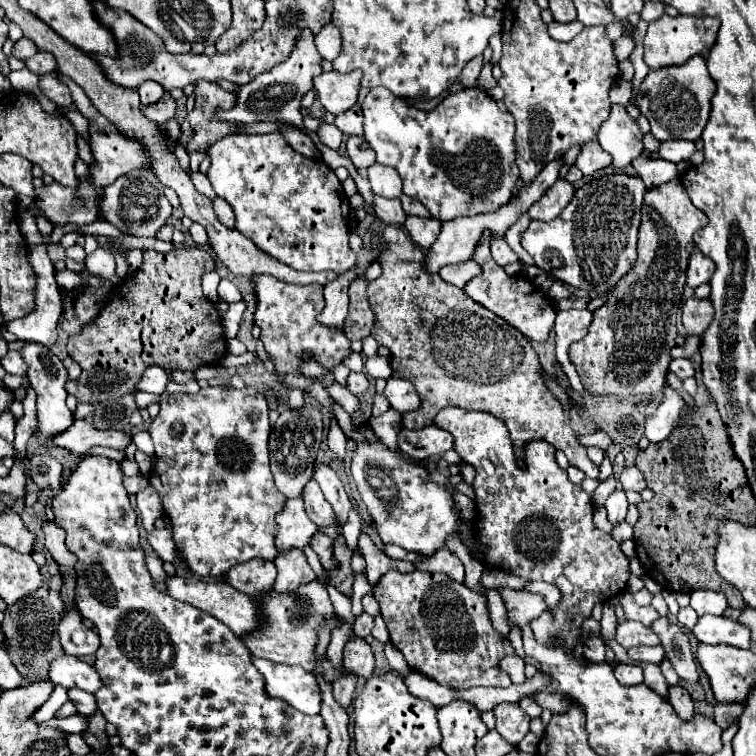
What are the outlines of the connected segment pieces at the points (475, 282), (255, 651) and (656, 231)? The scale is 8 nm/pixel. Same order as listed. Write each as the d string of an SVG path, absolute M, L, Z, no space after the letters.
M484 235L482 243L476 247L474 261L480 263L484 271L482 271L480 277L474 277L464 287L464 293L470 299L476 299L486 309L494 311L498 317L508 321L512 327L522 331L526 337L530 337L534 341L546 341L548 331L554 325L554 317L556 317L556 309L552 307L548 295L542 293L540 289L536 291L536 287L526 277L510 277L510 275L506 275L504 269L500 265L496 265L492 255L490 255L490 239L488 239L488 235Z
M314 579L312 583L302 583L296 591L292 591L292 595L278 595L278 591L270 589L254 599L260 603L260 607L264 607L264 615L268 615L268 627L264 627L264 631L256 631L256 635L240 635L252 657L264 657L282 665L300 665L312 675L318 673L326 683L334 683L340 679L340 675L354 675L344 665L334 667L328 663L326 655L324 659L316 659L316 631L324 627L324 619L332 619L332 615L336 615L328 591L320 581Z
M678 177L656 189L646 191L642 205L642 225L638 235L638 259L632 271L616 283L614 291L610 293L610 299L600 309L594 311L588 335L572 343L568 351L568 359L576 367L582 385L586 385L588 393L616 395L616 397L626 397L626 395L656 397L662 393L668 375L668 363L672 359L670 349L676 345L676 335L678 335L676 321L686 281L688 257L694 253L696 247L692 243L692 237L706 223L708 217L688 199L688 191L684 189Z

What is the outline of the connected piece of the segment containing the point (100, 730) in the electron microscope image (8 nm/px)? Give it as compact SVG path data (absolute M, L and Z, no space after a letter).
M96 711L94 715L88 717L88 729L86 729L86 733L82 733L84 741L96 751L106 751L106 745L108 745L104 725L106 725L104 715L100 711Z

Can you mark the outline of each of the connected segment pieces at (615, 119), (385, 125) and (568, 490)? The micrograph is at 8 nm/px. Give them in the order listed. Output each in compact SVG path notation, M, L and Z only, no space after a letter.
M612 105L610 117L600 125L596 141L604 151L612 155L612 165L622 169L642 151L644 133L638 127L638 121L632 119L624 105Z
M384 87L370 89L362 103L364 111L364 139L376 153L380 165L394 167L402 177L404 193L418 199L434 219L450 221L462 215L478 215L500 209L510 201L520 177L514 161L514 117L498 109L496 101L478 87L448 95L432 111L420 111L410 107L404 99L392 95Z
M448 407L434 417L434 423L444 431L454 435L454 451L476 469L474 493L476 493L476 517L474 531L476 539L488 545L484 553L484 565L506 571L510 575L518 575L524 581L544 581L552 583L560 589L560 603L552 607L546 615L540 615L530 623L534 637L542 645L552 645L560 649L574 651L582 641L582 623L590 617L596 603L608 603L614 597L626 591L630 569L628 557L620 551L620 545L614 541L610 533L600 531L592 523L594 505L592 499L584 493L584 489L572 483L564 469L558 467L554 459L554 447L546 441L534 441L524 445L522 463L516 459L512 439L504 421L496 419L484 411L468 411L460 407Z

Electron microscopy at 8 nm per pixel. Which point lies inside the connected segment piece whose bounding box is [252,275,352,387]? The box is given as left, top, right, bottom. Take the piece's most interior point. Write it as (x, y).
(286, 314)

